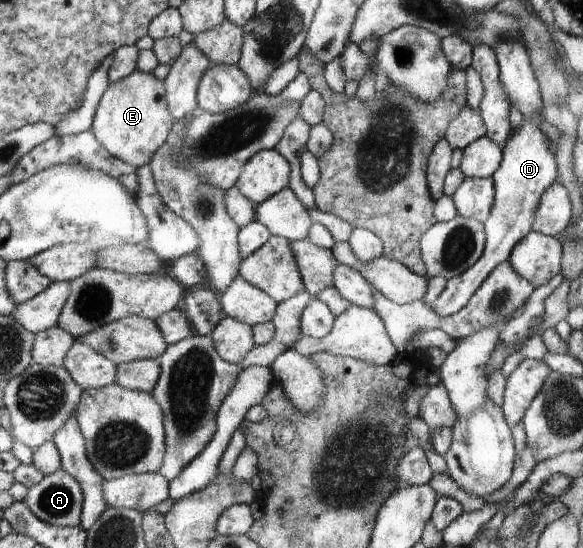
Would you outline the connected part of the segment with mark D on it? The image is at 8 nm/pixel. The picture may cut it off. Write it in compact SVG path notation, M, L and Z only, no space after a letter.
M522 118L520 125L505 140L501 148L500 164L491 176L495 188L495 206L483 222L485 243L480 260L464 274L451 278L442 296L429 304L440 319L450 318L466 308L488 275L499 264L507 261L512 248L531 231L540 195L550 184L556 182L557 166L554 156L548 150L548 139L539 128L541 121L541 118Z

